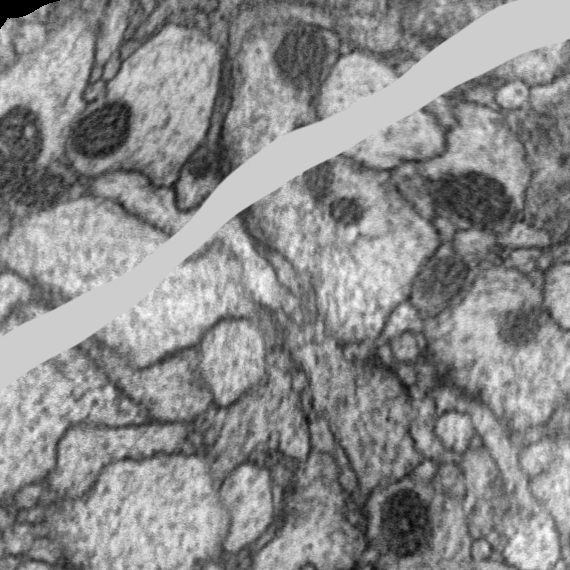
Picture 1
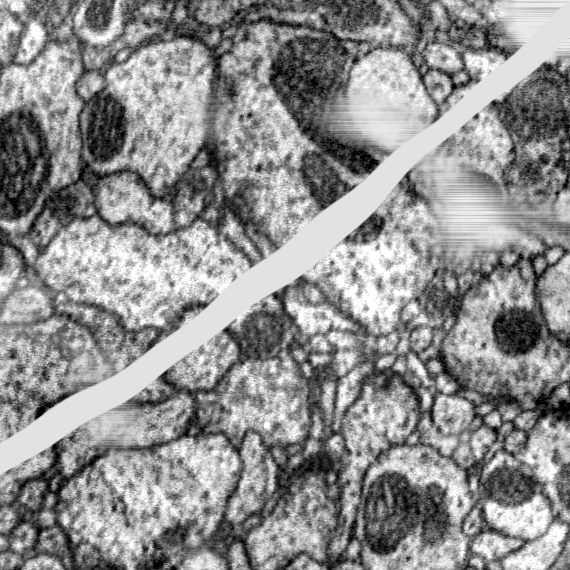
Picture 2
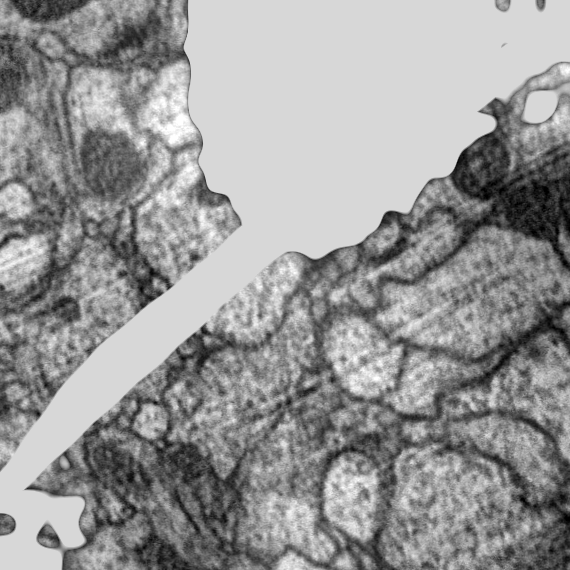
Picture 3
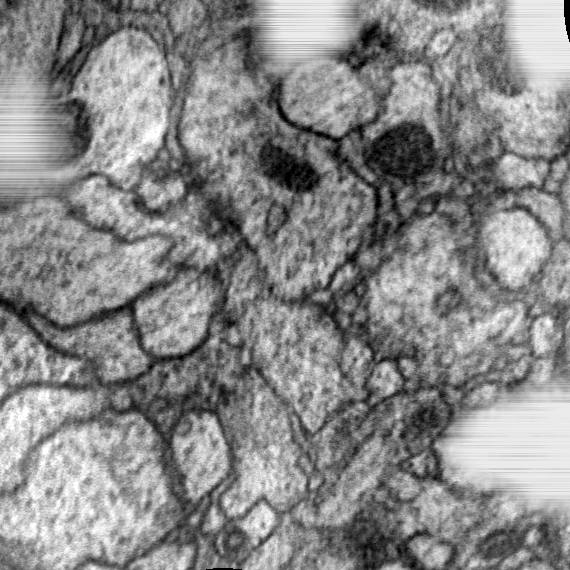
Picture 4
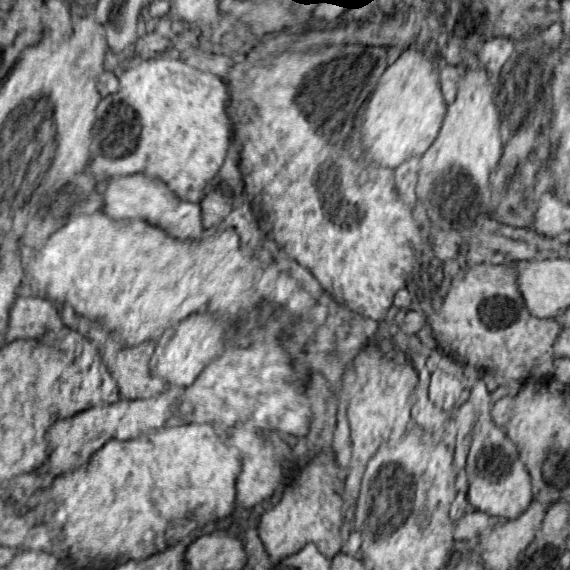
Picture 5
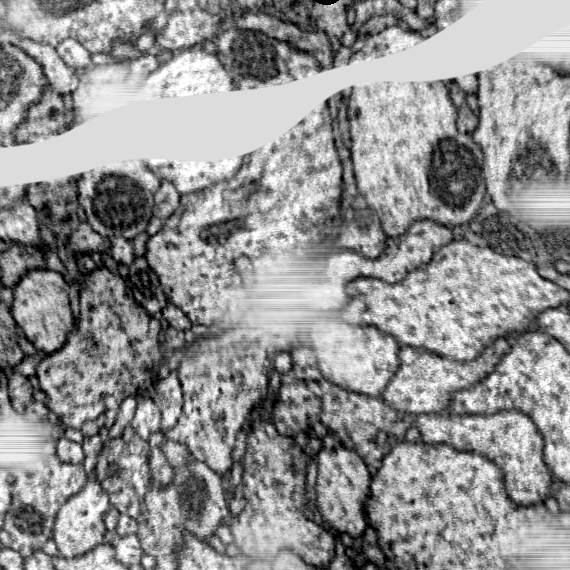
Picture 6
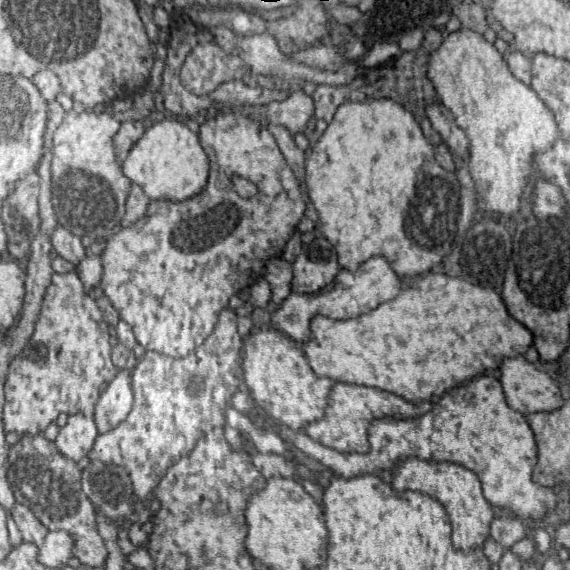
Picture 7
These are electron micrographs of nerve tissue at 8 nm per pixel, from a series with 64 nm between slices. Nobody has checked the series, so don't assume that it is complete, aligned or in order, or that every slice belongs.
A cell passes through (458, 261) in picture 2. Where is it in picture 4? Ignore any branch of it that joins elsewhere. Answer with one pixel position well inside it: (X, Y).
(401, 191)

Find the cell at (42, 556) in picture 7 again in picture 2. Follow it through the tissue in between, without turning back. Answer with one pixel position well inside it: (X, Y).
(490, 545)

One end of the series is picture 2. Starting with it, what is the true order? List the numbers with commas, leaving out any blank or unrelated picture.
2, 5, 1, 6, 4, 3, 7

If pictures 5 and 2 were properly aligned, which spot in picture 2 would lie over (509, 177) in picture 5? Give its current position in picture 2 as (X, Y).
(522, 174)

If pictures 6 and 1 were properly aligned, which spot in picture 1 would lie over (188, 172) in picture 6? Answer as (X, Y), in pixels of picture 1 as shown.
(381, 148)

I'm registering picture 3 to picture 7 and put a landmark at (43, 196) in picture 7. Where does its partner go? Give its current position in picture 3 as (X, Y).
(69, 161)

